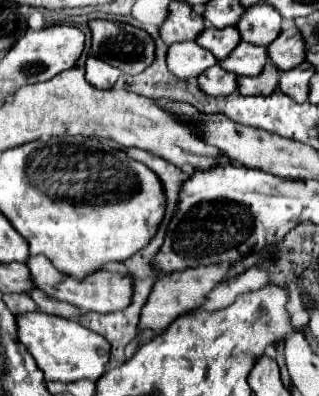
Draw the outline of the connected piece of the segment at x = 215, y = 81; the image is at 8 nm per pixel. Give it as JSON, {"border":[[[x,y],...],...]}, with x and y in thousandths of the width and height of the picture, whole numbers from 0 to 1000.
{"border":[[[674,164],[624,189],[624,220],[655,240],[724,240],[743,230],[743,189]]]}

